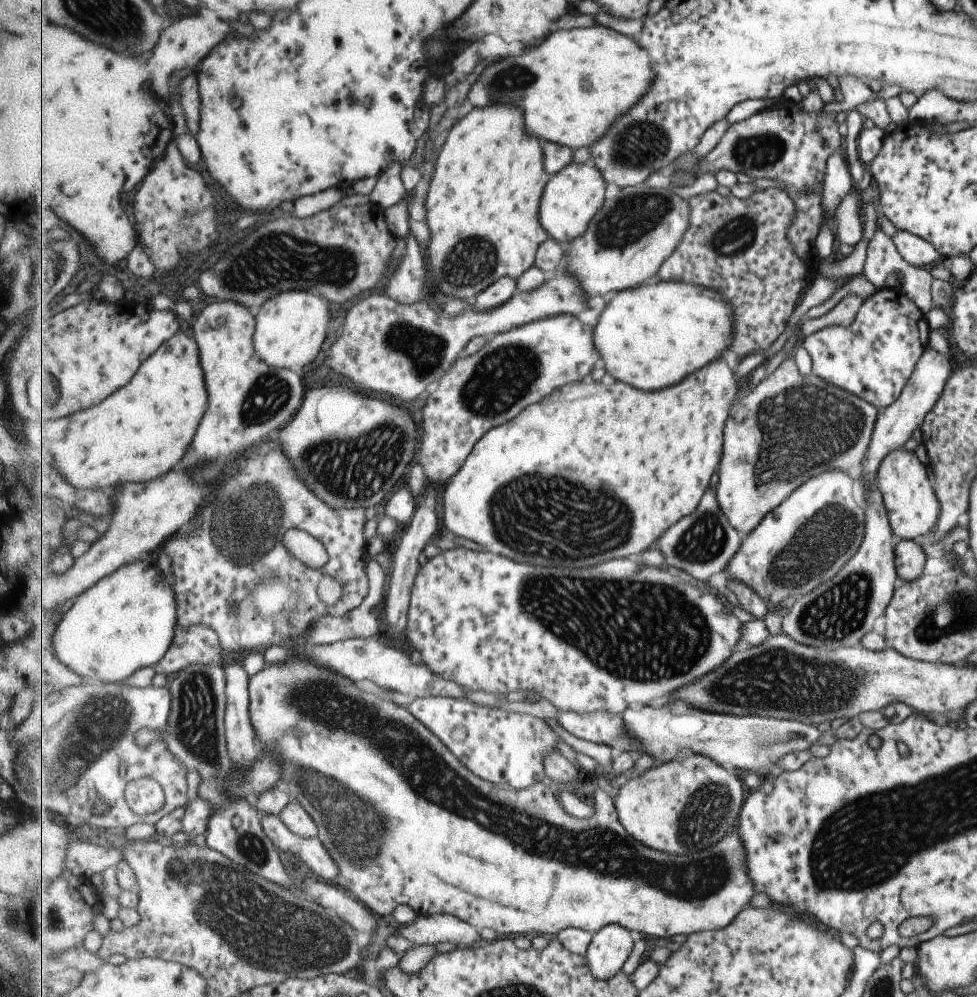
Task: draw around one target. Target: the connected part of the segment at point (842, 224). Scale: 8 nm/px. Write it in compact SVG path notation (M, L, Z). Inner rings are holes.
M854 187L844 196L836 210L834 225L835 236L839 243L854 246L863 236L863 226L859 220L859 214L857 214L859 202L860 198Z

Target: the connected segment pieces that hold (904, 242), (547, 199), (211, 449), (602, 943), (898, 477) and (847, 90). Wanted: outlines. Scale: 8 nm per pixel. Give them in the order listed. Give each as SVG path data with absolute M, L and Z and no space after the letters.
M893 229L889 238L901 258L911 266L929 269L944 259L932 244L907 231Z
M591 162L571 163L552 175L544 190L540 213L545 230L559 242L572 242L582 237L590 228L595 215L606 205L605 188L608 182L602 170Z
M218 300L208 304L200 313L193 326L193 334L200 348L202 365L206 376L206 385L210 394L210 405L205 413L193 444L187 456L178 464L181 469L199 465L202 467L215 460L229 462L235 460L250 447L265 441L289 422L301 408L305 400L303 380L294 369L268 365L256 351L254 334L256 331L256 316L251 314L247 305L240 302Z
M620 924L604 926L592 936L587 951L592 974L601 980L609 980L621 973L621 968L633 954L633 934Z
M903 448L891 451L882 458L874 478L884 504L892 534L901 539L912 539L935 526L939 503L932 487L927 466L919 462L913 451Z
M841 76L838 84L843 96L841 102L832 101L821 108L824 114L836 114L841 111L857 111L860 105L873 100L884 100L896 97L902 90L897 84L882 87L878 93L872 92L864 82L852 76Z

